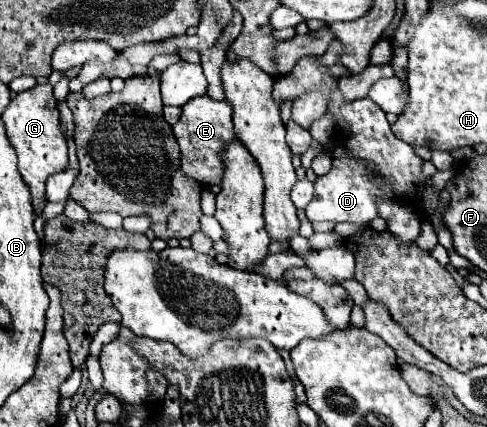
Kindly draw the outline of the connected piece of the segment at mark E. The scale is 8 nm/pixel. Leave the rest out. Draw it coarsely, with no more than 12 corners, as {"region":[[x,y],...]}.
{"region":[[190,99],[172,125],[182,171],[222,181],[220,151],[236,139],[232,107]]}

